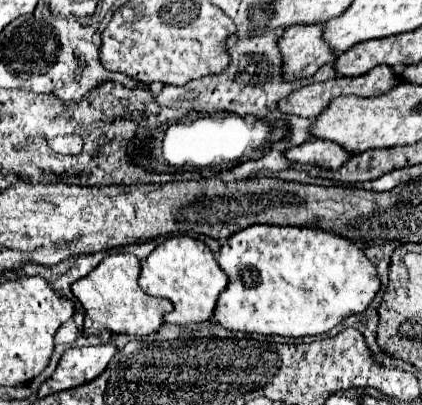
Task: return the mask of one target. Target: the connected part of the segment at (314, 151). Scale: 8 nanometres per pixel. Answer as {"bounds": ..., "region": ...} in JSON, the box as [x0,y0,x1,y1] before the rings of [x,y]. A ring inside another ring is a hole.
{"bounds":[286,139,352,169],"region":[[[312,139],[310,143],[304,143],[302,147],[292,147],[286,157],[294,163],[302,165],[318,165],[324,169],[338,169],[344,165],[352,153],[340,147],[338,143],[330,143],[326,139]]]}

